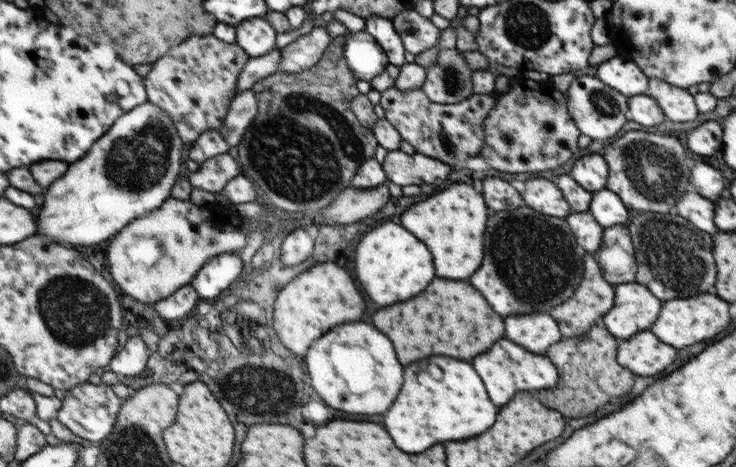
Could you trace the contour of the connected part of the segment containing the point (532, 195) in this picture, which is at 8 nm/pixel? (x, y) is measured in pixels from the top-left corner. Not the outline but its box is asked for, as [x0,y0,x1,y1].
[521,178,572,219]

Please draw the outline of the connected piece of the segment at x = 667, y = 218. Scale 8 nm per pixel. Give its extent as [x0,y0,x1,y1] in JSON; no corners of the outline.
[630,212,716,301]

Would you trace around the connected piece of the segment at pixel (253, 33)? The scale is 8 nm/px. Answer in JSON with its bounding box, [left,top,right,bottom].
[235,17,277,57]

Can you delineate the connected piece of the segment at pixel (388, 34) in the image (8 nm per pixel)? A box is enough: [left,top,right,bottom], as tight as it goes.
[365,16,406,68]

